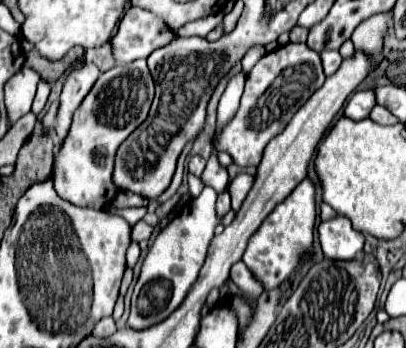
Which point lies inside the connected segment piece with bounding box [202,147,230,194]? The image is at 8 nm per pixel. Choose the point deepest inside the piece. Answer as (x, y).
(214, 174)

